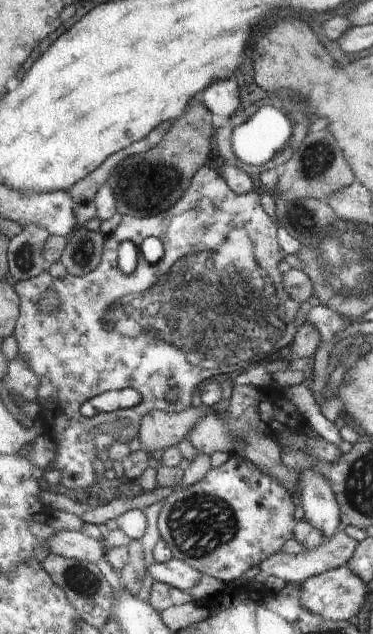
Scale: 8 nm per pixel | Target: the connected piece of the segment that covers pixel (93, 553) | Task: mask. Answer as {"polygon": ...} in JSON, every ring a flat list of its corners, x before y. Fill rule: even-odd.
{"polygon":[[61,530,55,533,55,537,49,539,51,554,77,558,94,564,104,559,107,550,108,545,105,541,87,536,79,530]]}

